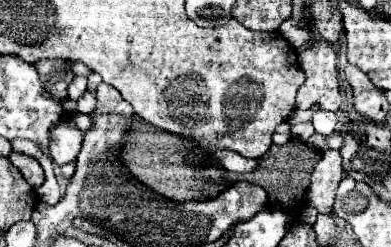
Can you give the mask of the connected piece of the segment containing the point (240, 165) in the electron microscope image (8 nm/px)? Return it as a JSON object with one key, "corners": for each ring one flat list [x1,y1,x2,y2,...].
{"corners":[[228,150,218,152,216,156,222,160,224,168,230,170,230,172,252,172,252,170,258,168,258,162,256,160,242,158,240,154,234,154,234,152,228,152]]}

